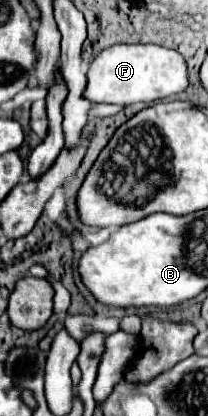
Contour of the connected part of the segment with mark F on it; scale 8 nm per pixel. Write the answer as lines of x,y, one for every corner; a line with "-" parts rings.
112,45
98,53
88,67
84,99
90,103
150,103
176,95
188,87
186,63
180,53
160,45

